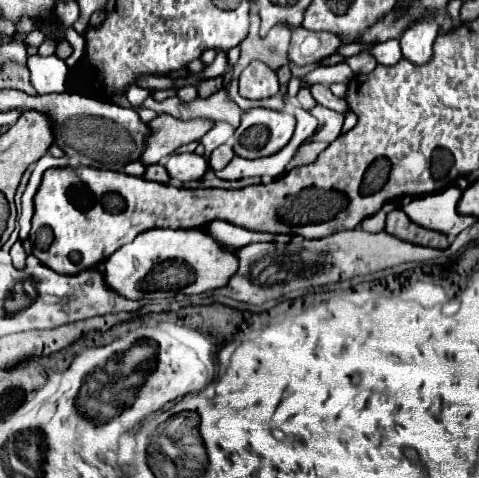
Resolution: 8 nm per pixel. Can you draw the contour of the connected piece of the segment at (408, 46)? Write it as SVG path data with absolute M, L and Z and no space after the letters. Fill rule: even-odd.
M421 18L421 22L415 22L409 30L405 30L399 38L403 58L417 66L429 62L433 56L433 42L437 38L437 30L439 26L433 18Z

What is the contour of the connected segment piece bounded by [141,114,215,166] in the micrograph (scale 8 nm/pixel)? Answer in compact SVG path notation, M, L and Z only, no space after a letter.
M161 114L149 122L153 126L153 134L149 134L149 146L145 146L145 154L141 162L145 166L157 164L169 154L173 154L179 146L189 142L201 142L201 138L213 128L213 120L209 118L191 118L181 120L169 114Z

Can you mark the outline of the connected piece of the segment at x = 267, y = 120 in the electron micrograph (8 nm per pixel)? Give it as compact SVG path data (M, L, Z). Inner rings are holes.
M251 108L241 116L241 126L233 136L233 150L241 158L273 156L289 144L295 122L289 112Z

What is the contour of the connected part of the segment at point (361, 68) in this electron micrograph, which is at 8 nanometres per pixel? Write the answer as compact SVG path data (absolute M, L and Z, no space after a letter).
M357 54L353 58L347 58L347 64L351 66L351 70L355 74L369 74L377 66L377 62L371 54Z

